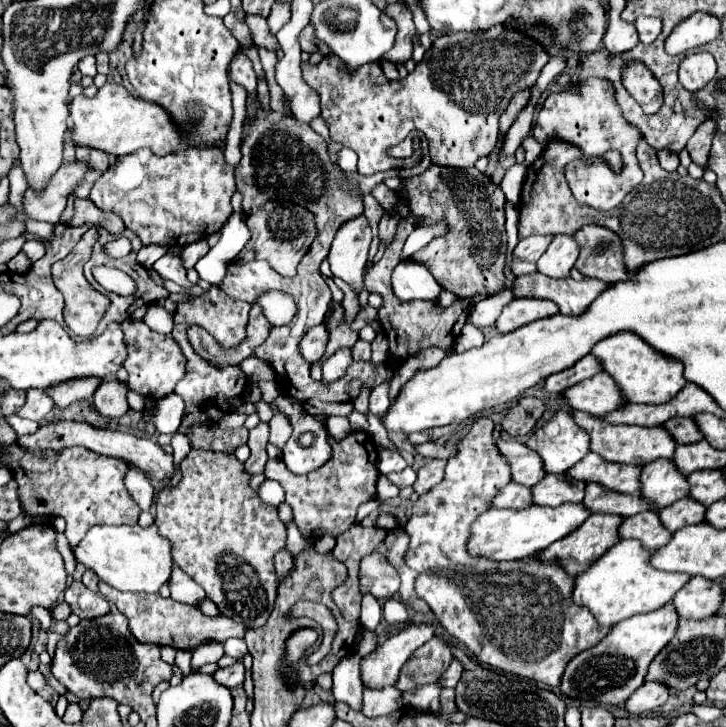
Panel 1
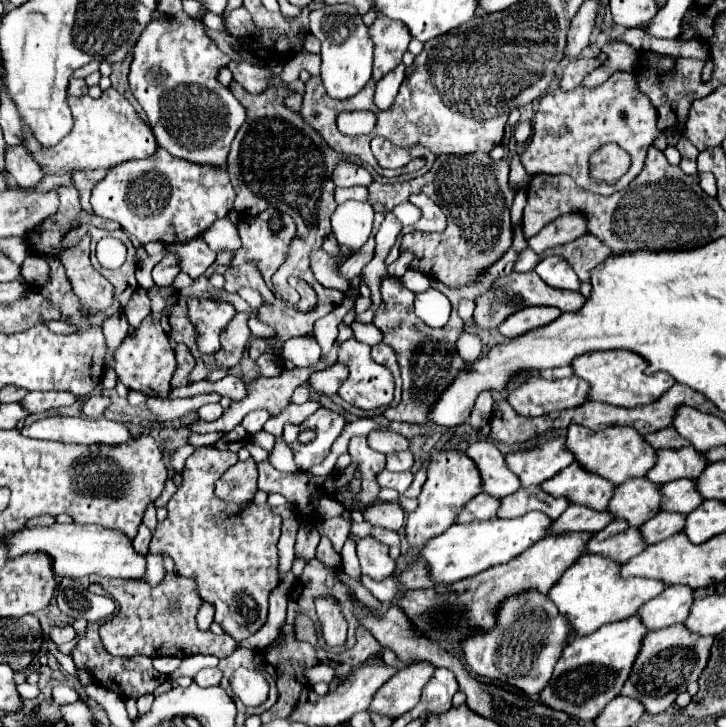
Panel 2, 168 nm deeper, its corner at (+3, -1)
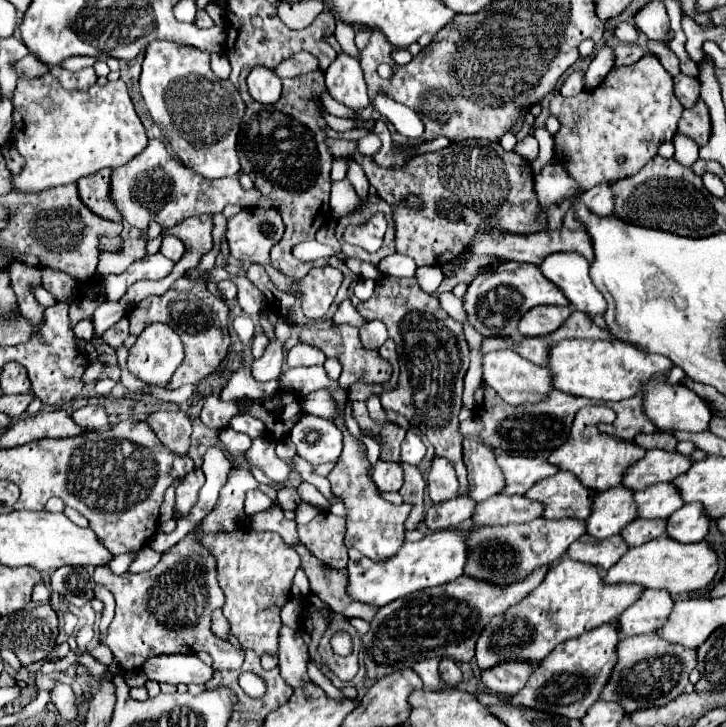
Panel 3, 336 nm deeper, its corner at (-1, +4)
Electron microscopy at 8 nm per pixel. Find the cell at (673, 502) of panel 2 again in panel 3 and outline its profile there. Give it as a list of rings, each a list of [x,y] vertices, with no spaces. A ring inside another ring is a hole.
[[[672,482],[640,490],[634,494],[634,500],[638,504],[640,518],[668,518],[684,506],[684,500],[680,500],[680,494]]]

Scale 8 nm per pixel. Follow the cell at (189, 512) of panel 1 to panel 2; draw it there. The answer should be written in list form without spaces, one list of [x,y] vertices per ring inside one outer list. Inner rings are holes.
[[[200,447],[196,449],[184,463],[184,483],[178,487],[178,491],[168,501],[168,519],[158,523],[156,533],[150,541],[150,553],[160,555],[168,553],[174,563],[176,571],[184,577],[194,577],[198,583],[198,593],[204,597],[204,601],[212,603],[216,609],[214,621],[234,637],[236,641],[244,641],[246,637],[254,635],[268,617],[268,597],[278,587],[278,539],[280,539],[280,523],[282,519],[272,513],[270,505],[256,505],[252,501],[248,503],[228,503],[220,501],[214,495],[214,483],[216,479],[238,463],[238,455],[232,451],[218,451]]]

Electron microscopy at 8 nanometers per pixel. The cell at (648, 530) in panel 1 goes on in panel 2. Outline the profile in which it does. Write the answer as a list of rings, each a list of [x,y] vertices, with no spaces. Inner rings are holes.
[[[614,521],[610,525],[606,525],[600,533],[594,533],[588,539],[584,553],[602,555],[602,557],[608,557],[612,561],[626,563],[632,557],[636,557],[638,553],[642,553],[644,547],[646,545],[644,545],[644,541],[640,541],[638,527],[624,529],[624,525],[616,525],[616,521]]]

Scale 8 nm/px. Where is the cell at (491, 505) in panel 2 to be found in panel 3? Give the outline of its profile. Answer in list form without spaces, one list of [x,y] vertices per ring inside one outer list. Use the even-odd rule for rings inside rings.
[[[468,494],[446,500],[426,512],[426,526],[430,530],[458,528],[472,518],[472,508],[476,508],[476,502]]]

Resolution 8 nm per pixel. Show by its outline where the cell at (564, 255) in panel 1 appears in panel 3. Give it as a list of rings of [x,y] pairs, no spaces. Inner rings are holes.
[[[556,252],[542,262],[542,274],[554,282],[580,312],[604,314],[606,300],[588,276],[590,264],[576,252]]]

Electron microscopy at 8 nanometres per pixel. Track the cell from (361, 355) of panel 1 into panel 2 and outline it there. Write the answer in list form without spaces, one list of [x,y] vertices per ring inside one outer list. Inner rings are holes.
[[[354,337],[344,341],[338,351],[338,363],[348,367],[349,376],[338,390],[340,397],[360,409],[376,409],[390,405],[394,398],[394,379],[385,366],[379,365],[370,357],[370,345],[356,341]]]

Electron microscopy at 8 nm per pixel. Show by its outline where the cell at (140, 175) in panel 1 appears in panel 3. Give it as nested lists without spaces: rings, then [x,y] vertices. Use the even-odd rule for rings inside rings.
[[[150,140],[132,162],[112,170],[110,192],[122,218],[142,232],[148,230],[150,222],[158,222],[162,228],[174,228],[192,216],[220,214],[228,204],[240,204],[244,208],[256,206],[260,198],[258,190],[244,192],[238,184],[238,176],[208,180],[198,172],[192,172],[192,168],[180,164],[160,140]]]

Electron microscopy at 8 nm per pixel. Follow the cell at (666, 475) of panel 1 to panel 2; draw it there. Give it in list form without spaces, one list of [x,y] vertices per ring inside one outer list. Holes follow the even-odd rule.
[[[646,477],[626,481],[614,489],[606,511],[614,519],[640,527],[660,511],[660,485],[652,485]]]

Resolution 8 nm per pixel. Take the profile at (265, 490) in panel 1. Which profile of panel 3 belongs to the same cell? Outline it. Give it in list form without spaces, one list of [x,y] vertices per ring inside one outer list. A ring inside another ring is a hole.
[[[280,490],[278,492],[278,502],[284,510],[292,510],[300,504],[300,496],[296,490]]]

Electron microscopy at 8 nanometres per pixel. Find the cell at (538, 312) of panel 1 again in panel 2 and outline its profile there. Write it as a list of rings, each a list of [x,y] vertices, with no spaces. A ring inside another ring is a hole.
[[[528,307],[528,309],[522,309],[520,313],[514,313],[512,317],[508,317],[508,321],[504,321],[504,325],[500,325],[500,333],[508,339],[516,339],[532,329],[550,325],[560,315],[562,315],[562,311],[556,307]]]

